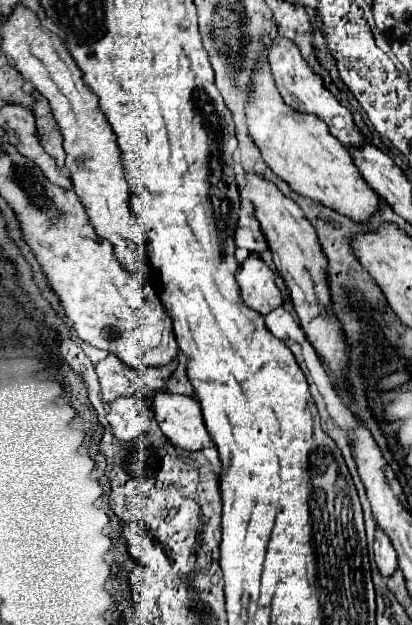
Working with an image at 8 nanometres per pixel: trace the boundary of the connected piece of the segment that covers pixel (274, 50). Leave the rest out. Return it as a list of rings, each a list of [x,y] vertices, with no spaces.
[[[277,37],[271,41],[269,45],[269,63],[271,63],[271,71],[277,83],[277,89],[281,93],[281,97],[287,101],[287,105],[295,107],[297,111],[305,111],[305,113],[315,113],[317,117],[321,117],[321,121],[327,123],[329,131],[343,143],[343,145],[361,145],[363,143],[363,135],[359,133],[357,125],[353,123],[353,115],[349,109],[345,109],[335,95],[331,95],[331,91],[325,87],[323,77],[317,75],[309,63],[305,61],[305,57],[301,55],[301,49],[285,37]]]

